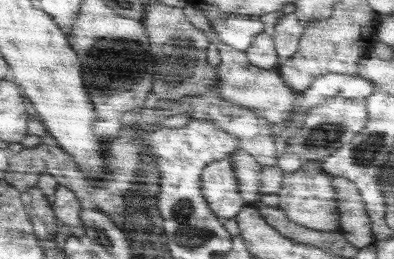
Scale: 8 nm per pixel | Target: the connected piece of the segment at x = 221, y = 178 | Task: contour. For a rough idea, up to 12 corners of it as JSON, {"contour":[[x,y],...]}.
{"contour":[[230,158],[206,169],[206,199],[226,219],[246,205]]}

